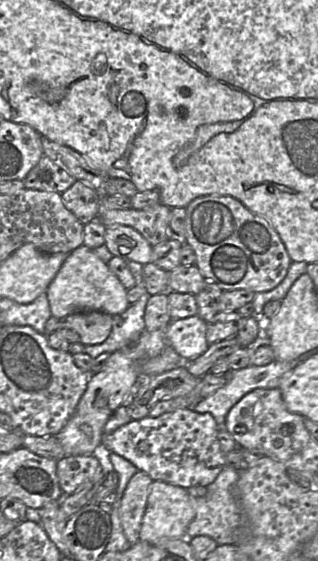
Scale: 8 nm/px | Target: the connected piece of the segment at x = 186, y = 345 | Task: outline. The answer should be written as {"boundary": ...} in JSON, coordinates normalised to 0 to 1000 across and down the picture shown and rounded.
{"boundary":[[[613,561],[541,570],[522,585],[525,615],[585,643],[619,640],[657,620],[651,574]]]}

